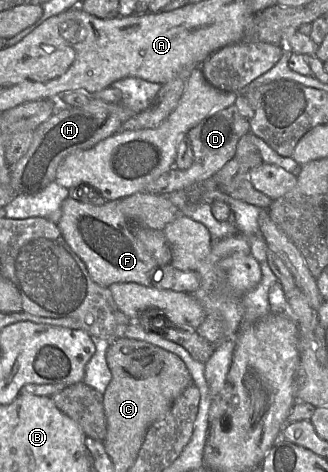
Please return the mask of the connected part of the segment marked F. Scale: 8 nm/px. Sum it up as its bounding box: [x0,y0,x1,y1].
[57,197,159,287]

